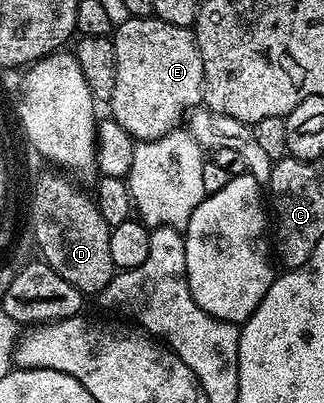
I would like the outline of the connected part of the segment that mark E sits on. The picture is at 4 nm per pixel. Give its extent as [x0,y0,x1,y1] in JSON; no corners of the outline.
[108,16,204,142]

